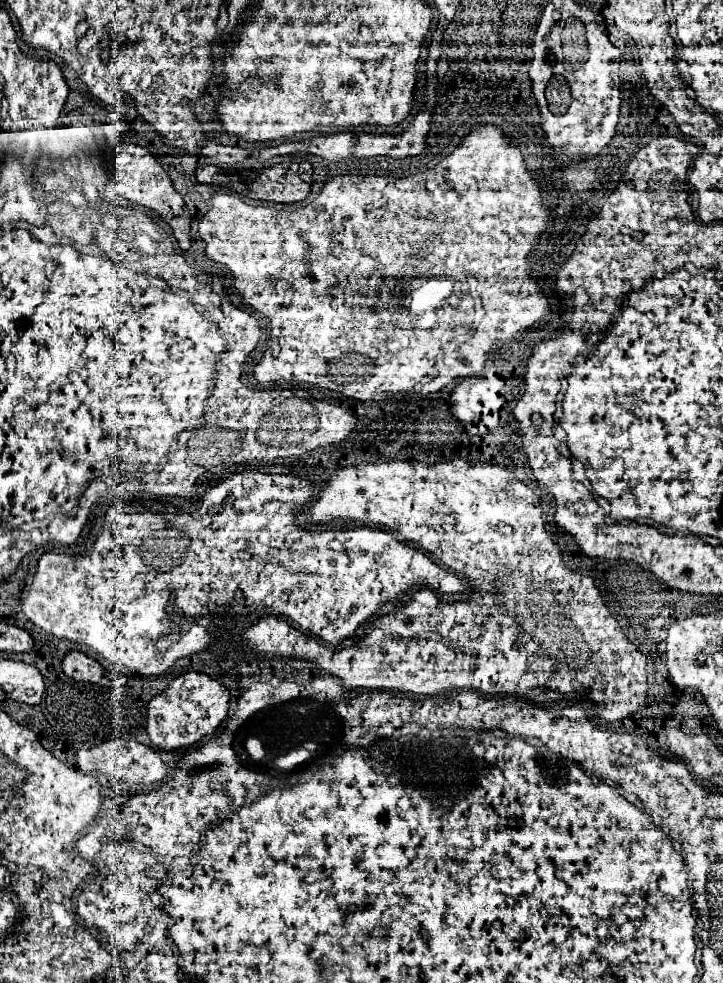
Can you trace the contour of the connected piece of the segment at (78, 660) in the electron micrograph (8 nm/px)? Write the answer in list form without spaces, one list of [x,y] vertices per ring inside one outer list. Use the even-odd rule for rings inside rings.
[[[70,651],[64,655],[62,671],[66,677],[70,677],[74,681],[88,681],[88,683],[100,683],[100,685],[106,683],[106,679],[100,681],[100,675],[106,675],[102,665],[96,659],[88,657],[80,651]]]

